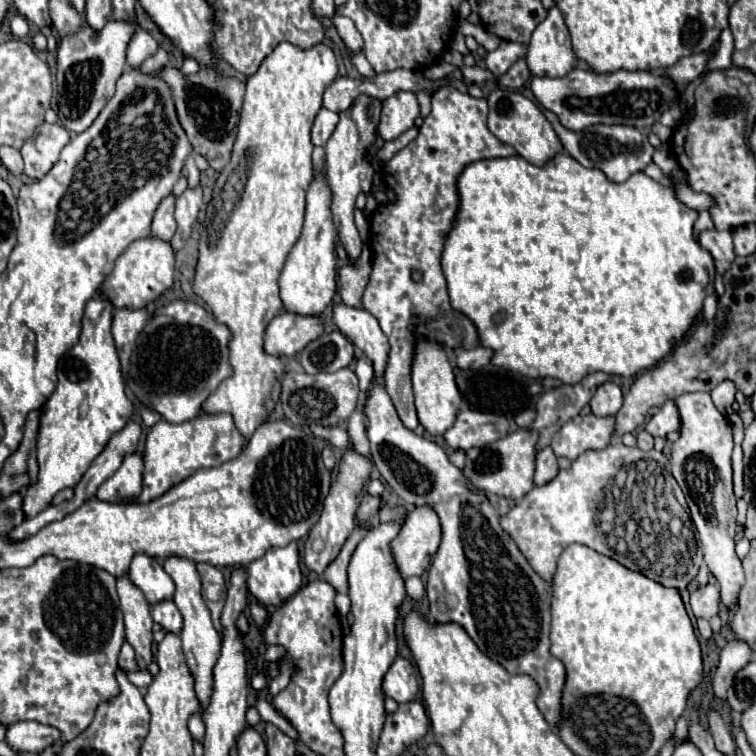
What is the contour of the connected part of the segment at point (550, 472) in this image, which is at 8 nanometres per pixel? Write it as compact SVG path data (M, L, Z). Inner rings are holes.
M545 447L539 455L537 455L537 467L535 467L535 485L545 485L549 479L553 479L557 475L559 467L557 467L557 457L551 451L551 447Z

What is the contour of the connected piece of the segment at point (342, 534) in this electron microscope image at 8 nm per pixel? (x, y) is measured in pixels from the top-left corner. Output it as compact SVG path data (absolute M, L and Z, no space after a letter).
M349 449L343 459L341 459L341 465L339 465L339 477L337 481L331 485L331 491L325 499L325 507L323 507L323 513L319 517L319 521L315 523L315 527L311 529L309 537L307 537L307 543L305 543L305 555L303 555L303 561L305 565L315 571L317 575L323 575L323 571L327 569L327 565L339 555L345 539L349 537L349 531L353 531L355 527L355 511L357 511L357 495L361 493L363 489L363 483L365 479L369 477L369 471L371 471L371 463L367 457L361 457L357 455L353 449Z

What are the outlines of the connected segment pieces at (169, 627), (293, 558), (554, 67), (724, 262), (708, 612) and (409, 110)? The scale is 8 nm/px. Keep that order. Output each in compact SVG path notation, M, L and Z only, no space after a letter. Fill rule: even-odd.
M165 599L165 601L159 601L159 603L151 605L151 617L165 631L173 631L173 633L181 631L183 619L181 619L181 613L179 613L177 605L173 603L173 599Z
M297 543L271 547L261 559L247 565L247 589L265 607L277 607L301 587Z
M553 7L543 23L531 35L527 47L527 65L531 75L557 77L575 67L575 53L571 47L569 31L557 7Z
M705 229L699 233L699 243L713 255L715 267L719 273L729 269L729 265L735 259L733 253L733 237L729 231L717 231L717 229Z
M707 583L691 593L691 609L693 615L699 619L711 619L719 611L719 587L715 583Z
M399 91L397 95L383 101L383 113L379 123L379 135L385 141L397 139L409 127L413 127L415 119L421 115L419 103L413 93Z

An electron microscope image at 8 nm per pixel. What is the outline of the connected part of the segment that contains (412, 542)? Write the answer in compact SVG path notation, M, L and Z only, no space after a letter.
M429 507L411 509L399 535L389 543L393 563L403 579L423 575L441 543L441 527Z

